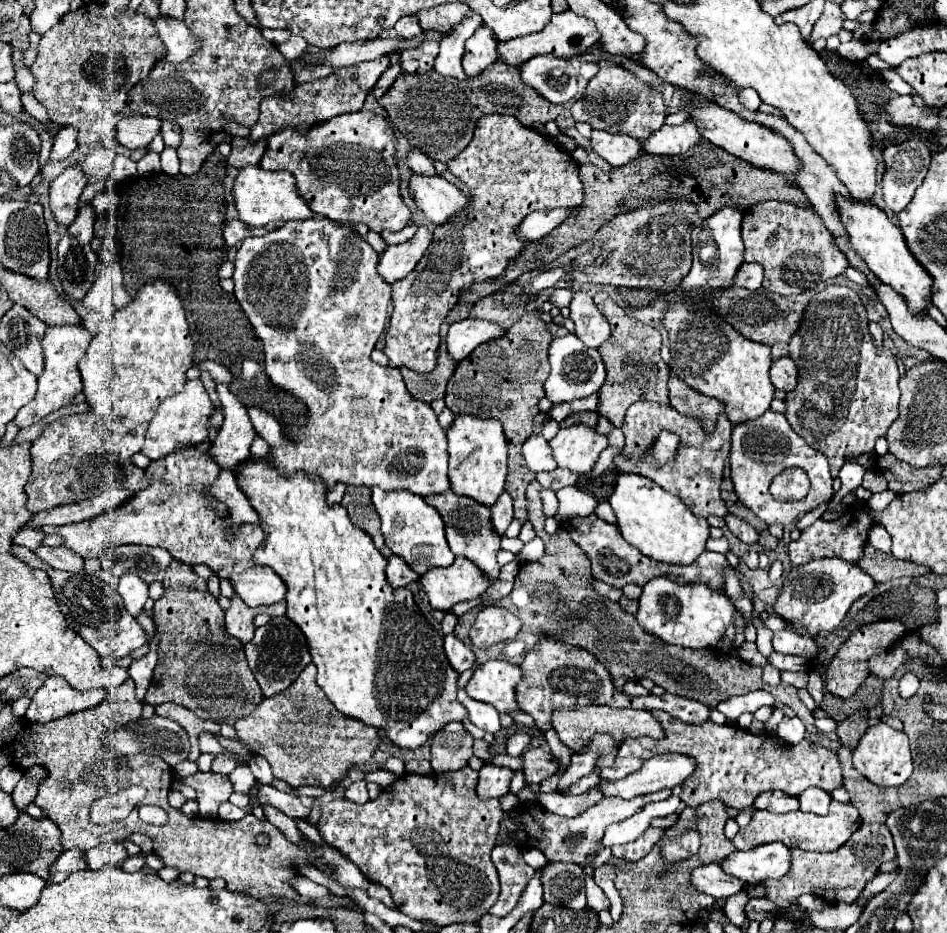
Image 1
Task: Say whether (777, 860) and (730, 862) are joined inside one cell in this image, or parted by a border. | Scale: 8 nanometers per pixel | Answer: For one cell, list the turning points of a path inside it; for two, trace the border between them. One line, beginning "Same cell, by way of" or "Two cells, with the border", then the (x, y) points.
Same cell, by way of (775, 863)

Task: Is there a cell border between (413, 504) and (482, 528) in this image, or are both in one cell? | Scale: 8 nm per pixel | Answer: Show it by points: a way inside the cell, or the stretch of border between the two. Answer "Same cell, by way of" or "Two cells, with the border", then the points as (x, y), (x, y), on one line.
Two cells, with the border (424, 498), (424, 501), (428, 505), (435, 507), (442, 516), (446, 539), (455, 556)

